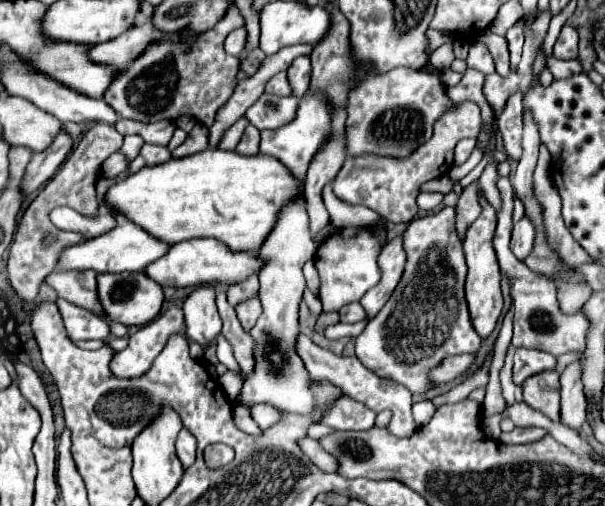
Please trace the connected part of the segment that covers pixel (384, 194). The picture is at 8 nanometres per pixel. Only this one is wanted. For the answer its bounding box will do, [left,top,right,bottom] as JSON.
[332,101,480,223]

